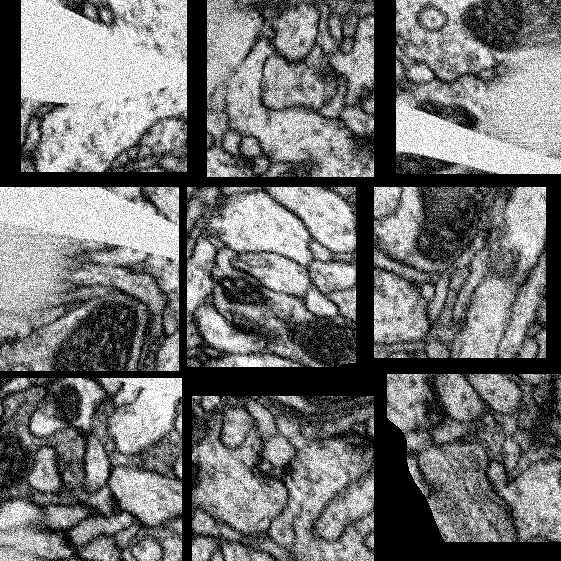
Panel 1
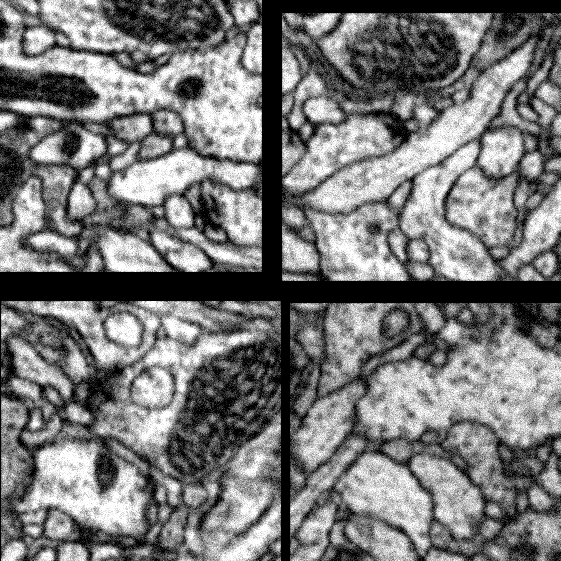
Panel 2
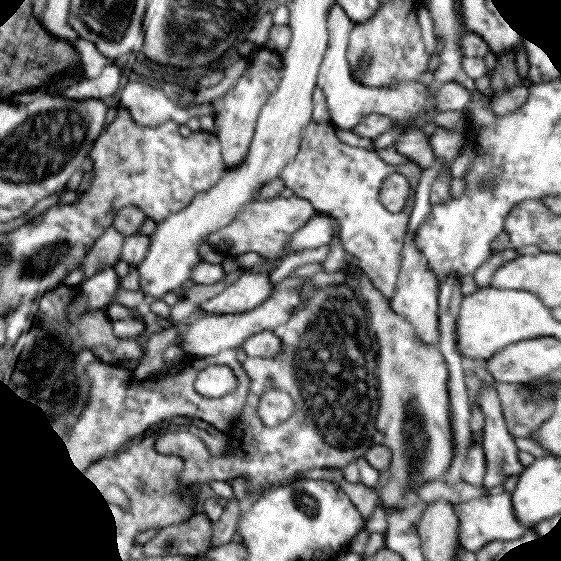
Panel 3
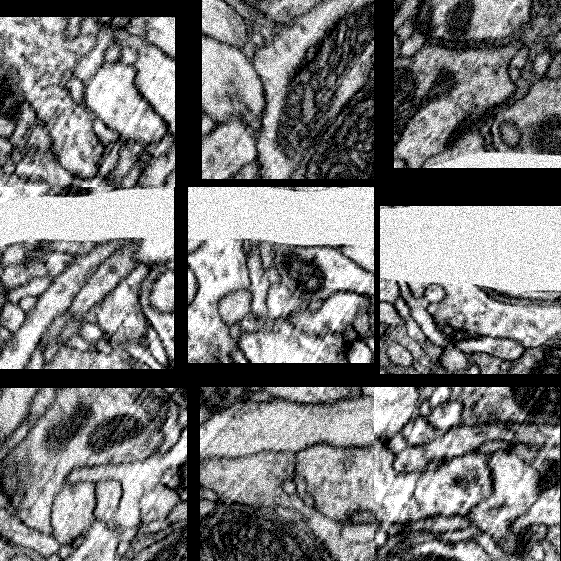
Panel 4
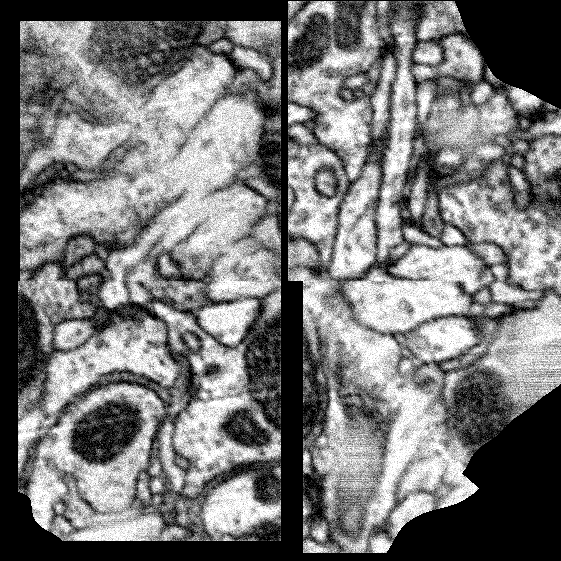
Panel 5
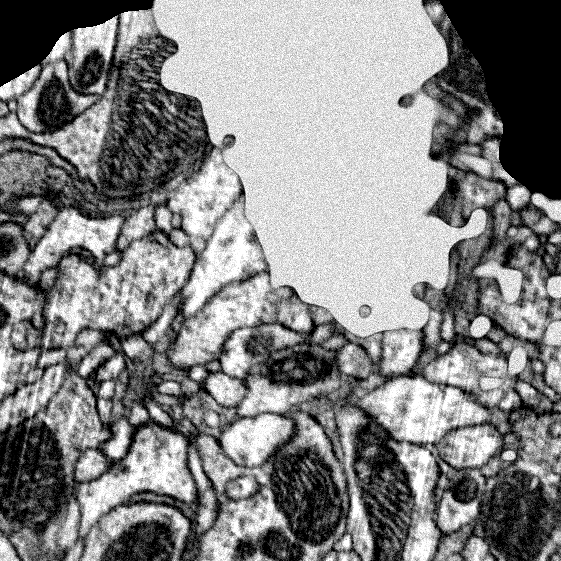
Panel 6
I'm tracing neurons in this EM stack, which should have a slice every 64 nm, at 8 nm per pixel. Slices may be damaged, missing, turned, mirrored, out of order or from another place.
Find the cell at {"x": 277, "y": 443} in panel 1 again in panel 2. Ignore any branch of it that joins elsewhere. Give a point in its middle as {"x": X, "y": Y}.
{"x": 318, "y": 110}

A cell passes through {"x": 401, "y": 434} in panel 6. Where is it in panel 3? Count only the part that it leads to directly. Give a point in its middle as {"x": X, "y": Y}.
{"x": 491, "y": 320}

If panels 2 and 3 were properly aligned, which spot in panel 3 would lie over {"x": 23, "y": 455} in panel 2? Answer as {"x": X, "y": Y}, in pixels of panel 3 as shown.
{"x": 231, "y": 543}

